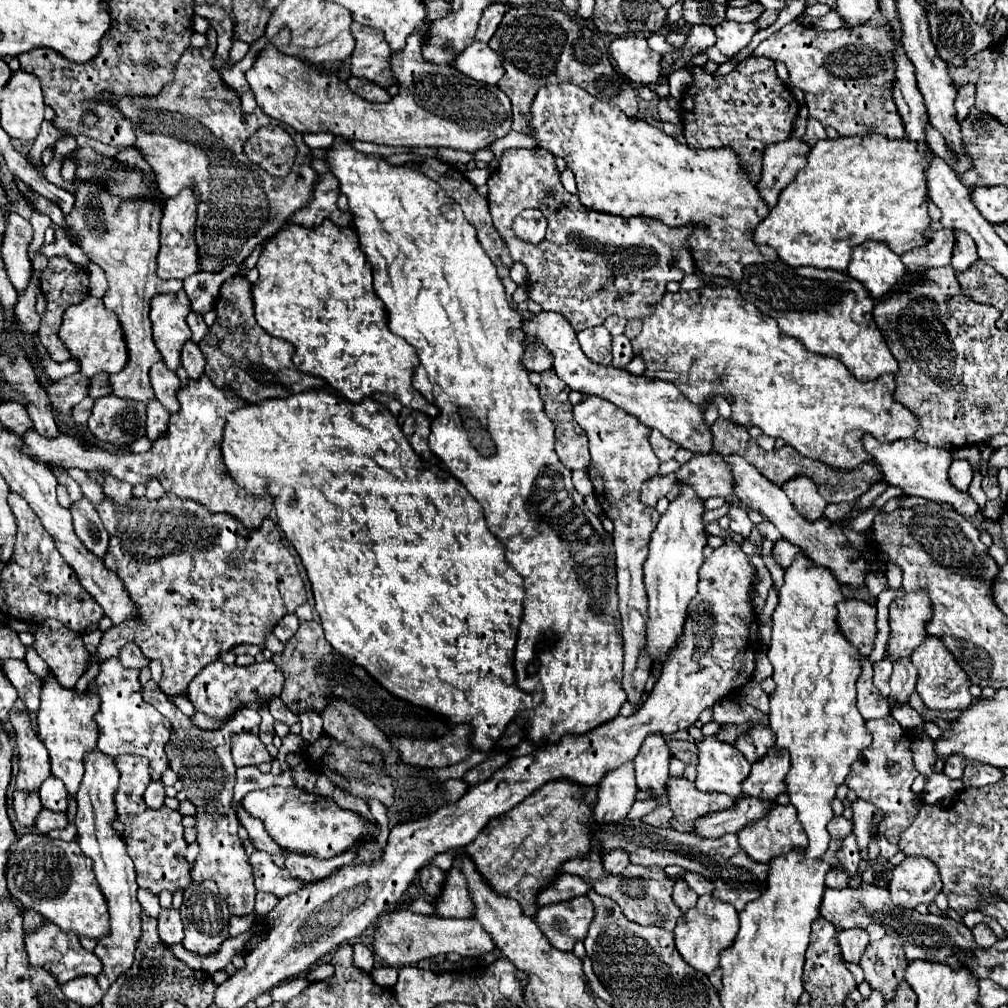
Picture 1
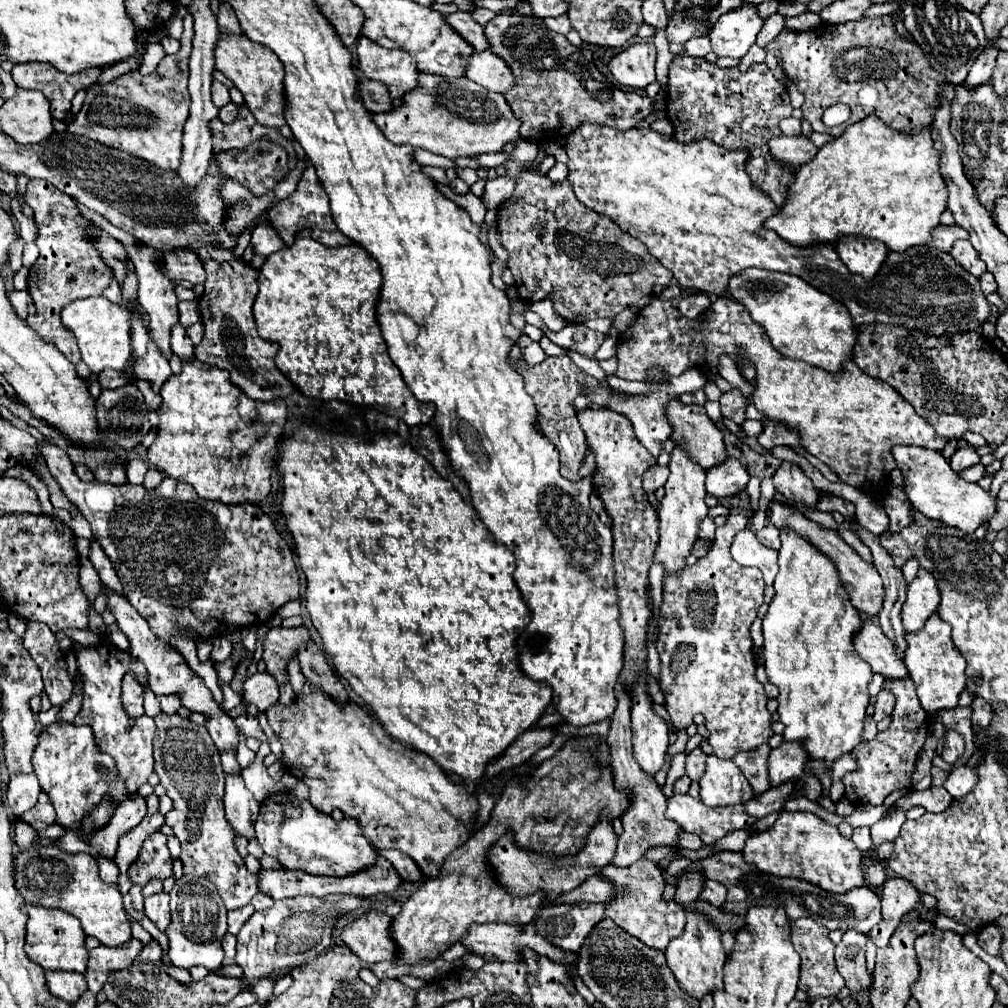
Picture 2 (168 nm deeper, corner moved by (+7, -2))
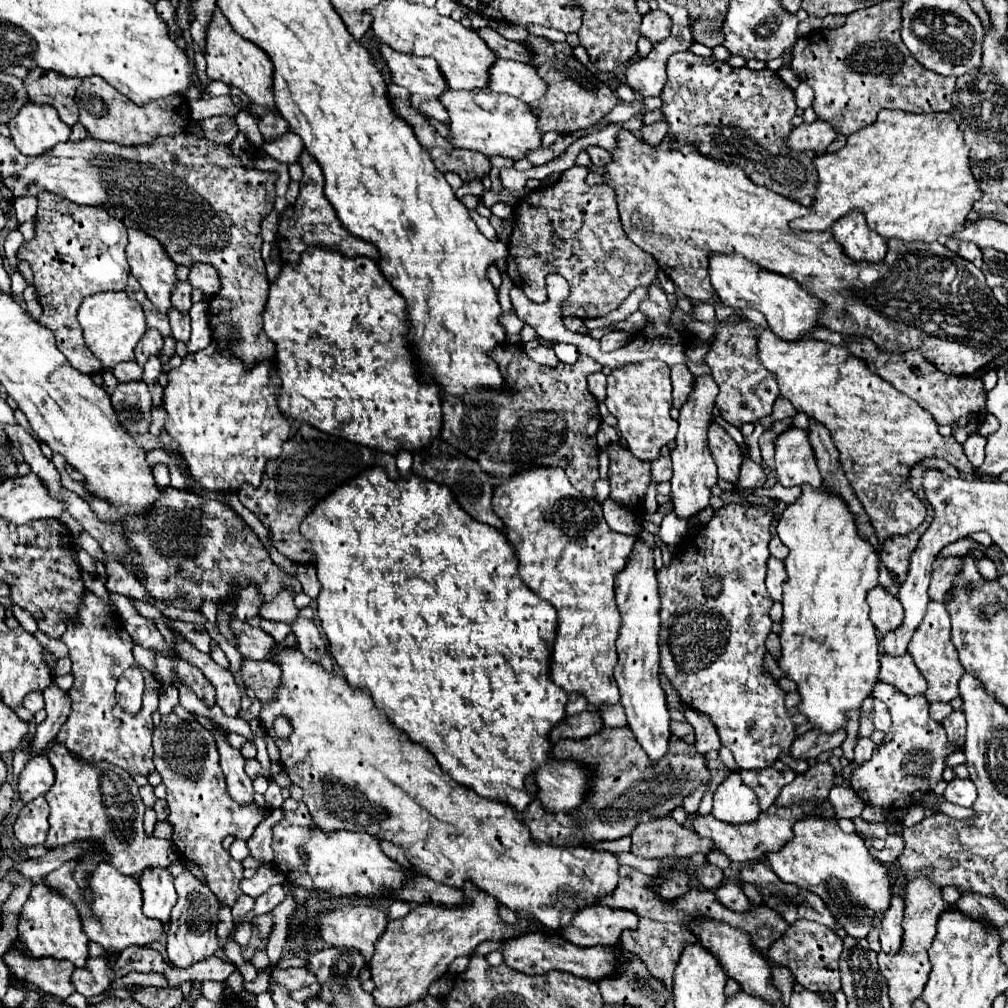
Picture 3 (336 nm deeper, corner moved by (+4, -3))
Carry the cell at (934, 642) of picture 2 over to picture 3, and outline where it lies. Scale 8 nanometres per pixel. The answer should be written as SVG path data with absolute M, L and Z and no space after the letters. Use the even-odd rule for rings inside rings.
M947 596L943 602L929 600L929 608L917 630L913 632L913 638L909 642L909 654L913 656L917 668L921 670L923 678L927 680L927 692L925 698L927 702L951 702L953 698L959 696L959 680L963 676L963 666L957 658L957 650L951 642L951 616L947 610Z

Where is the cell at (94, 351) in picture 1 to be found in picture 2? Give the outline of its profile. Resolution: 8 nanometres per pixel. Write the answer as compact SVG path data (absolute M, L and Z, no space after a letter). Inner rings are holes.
M88 297L74 301L62 309L62 323L64 327L76 337L82 361L88 369L98 375L104 369L118 369L122 371L132 355L130 347L130 313L128 309L108 301L106 297Z

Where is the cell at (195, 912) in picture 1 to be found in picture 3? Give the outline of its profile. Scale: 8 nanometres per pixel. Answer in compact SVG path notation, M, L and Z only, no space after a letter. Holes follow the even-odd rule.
M181 872L175 878L175 888L179 900L171 912L171 922L167 928L167 962L177 968L187 968L199 960L213 956L213 952L219 948L217 928L215 928L219 904L215 894L207 890L191 872Z

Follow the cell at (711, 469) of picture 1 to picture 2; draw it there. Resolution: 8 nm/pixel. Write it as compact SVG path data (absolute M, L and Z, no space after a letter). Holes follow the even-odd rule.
M728 457L724 463L714 465L712 469L706 469L706 491L716 499L734 497L746 489L748 479L750 475L744 469L744 465Z

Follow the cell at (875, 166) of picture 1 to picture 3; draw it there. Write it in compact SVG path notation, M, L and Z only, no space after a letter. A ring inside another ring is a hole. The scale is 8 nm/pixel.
M881 110L875 124L851 134L845 144L847 146L837 152L825 152L815 158L819 190L815 194L813 214L797 218L791 222L791 228L829 230L843 214L859 208L867 218L867 226L885 240L899 238L903 242L945 242L953 232L965 226L967 214L973 210L975 200L983 194L971 172L969 148L965 146L963 130L949 112L911 114L901 110Z

